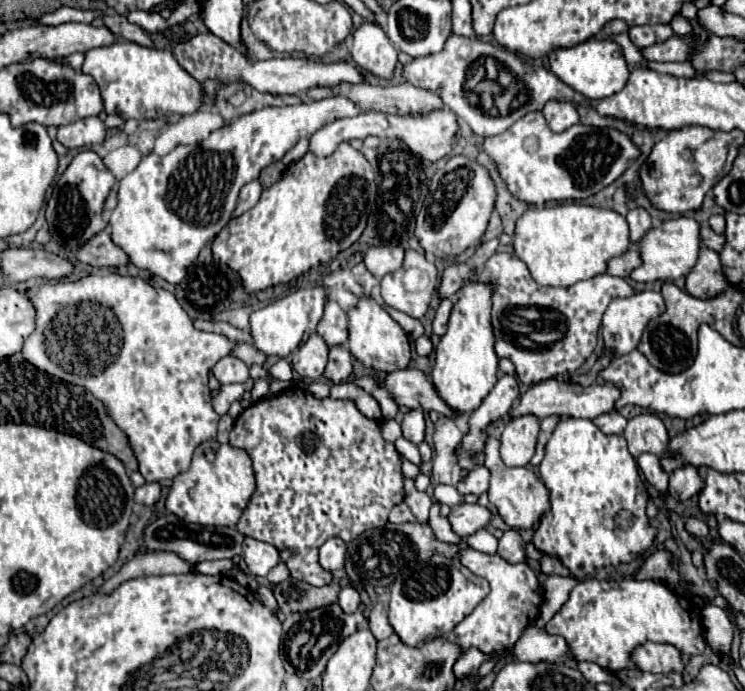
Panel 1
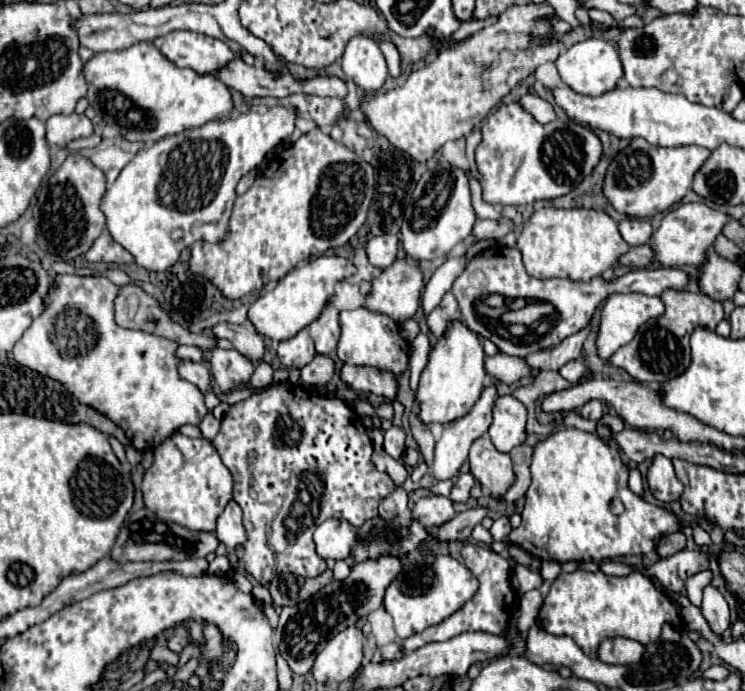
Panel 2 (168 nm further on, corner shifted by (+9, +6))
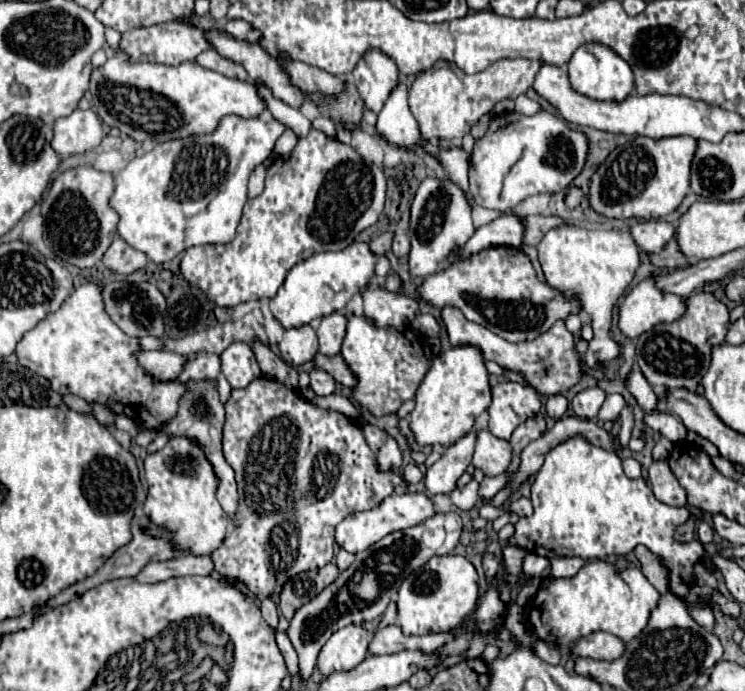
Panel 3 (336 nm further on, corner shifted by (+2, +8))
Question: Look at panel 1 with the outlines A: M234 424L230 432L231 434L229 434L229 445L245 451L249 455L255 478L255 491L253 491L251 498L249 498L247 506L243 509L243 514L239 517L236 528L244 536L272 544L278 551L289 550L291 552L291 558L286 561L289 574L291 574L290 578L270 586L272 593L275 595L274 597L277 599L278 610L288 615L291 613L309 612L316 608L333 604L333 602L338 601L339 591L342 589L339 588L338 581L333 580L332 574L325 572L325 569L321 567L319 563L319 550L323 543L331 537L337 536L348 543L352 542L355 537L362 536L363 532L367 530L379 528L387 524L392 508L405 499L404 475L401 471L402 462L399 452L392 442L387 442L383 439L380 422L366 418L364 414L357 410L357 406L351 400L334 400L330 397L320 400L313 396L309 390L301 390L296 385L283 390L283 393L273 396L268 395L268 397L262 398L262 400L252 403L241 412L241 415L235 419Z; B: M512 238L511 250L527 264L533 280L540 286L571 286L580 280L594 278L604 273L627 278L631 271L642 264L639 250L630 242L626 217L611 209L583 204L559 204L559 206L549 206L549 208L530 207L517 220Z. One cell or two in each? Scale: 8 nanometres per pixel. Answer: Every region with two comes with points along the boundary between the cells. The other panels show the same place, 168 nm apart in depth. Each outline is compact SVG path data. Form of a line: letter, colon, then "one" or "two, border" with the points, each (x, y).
A: two, border (290, 578), (301, 579), (317, 586), (328, 584), (332, 579)
B: two, border (631, 246), (607, 263), (606, 272)

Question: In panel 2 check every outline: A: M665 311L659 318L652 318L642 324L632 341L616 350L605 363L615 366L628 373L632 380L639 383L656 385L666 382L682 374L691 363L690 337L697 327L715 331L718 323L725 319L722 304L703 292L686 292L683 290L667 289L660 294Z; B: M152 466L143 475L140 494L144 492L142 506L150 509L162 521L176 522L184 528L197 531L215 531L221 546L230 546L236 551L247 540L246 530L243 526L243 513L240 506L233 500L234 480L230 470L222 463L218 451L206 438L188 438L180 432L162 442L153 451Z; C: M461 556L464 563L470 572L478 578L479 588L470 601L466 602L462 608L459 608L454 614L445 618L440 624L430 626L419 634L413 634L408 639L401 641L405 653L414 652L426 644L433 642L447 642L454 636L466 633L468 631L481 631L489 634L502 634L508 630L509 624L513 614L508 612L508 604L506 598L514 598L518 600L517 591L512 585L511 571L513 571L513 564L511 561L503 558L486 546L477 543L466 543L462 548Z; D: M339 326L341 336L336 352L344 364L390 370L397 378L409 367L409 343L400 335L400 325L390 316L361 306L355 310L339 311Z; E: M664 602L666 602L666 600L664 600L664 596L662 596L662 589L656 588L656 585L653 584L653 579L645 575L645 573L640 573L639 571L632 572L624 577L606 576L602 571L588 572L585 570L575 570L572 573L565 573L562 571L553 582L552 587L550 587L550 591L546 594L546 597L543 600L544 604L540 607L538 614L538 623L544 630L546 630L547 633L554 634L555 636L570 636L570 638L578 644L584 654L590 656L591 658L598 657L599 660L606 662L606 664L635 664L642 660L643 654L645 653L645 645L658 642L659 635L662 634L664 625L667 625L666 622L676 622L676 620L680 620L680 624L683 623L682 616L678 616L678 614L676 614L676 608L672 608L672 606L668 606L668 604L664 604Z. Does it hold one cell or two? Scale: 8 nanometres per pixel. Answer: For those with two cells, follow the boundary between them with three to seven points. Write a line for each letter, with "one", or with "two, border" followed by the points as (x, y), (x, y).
A: one
B: two, border (232, 500), (218, 515), (215, 531)
C: one
D: one
E: two, border (644, 645), (640, 641), (629, 637), (608, 637), (597, 647), (597, 656)

